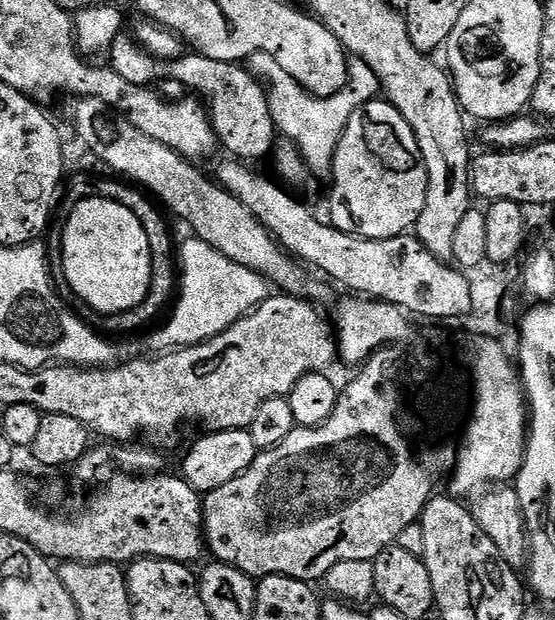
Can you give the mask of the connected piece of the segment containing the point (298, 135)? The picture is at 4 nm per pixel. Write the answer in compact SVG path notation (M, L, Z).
M252 54L246 59L246 66L253 77L266 84L269 108L277 131L281 135L285 134L288 137L285 139L300 151L308 164L309 171L315 177L317 174L318 177L327 179L332 173L336 145L342 140L351 114L381 93L380 81L378 76L374 76L374 72L370 72L370 64L349 57L348 82L342 88L342 92L329 98L319 98L308 90L302 89L298 80L294 80L290 72L285 72L279 66L278 60L274 60L274 56L269 54Z

